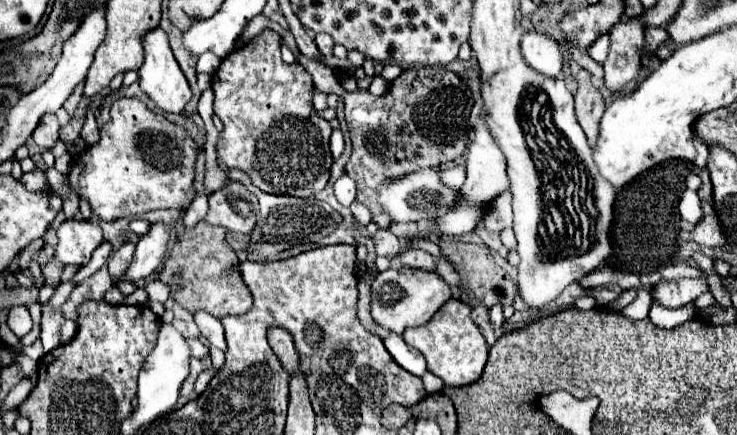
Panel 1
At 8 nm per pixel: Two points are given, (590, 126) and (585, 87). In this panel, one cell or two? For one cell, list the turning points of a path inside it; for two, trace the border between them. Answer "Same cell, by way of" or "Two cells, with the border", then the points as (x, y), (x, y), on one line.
Same cell, by way of (588, 121)

